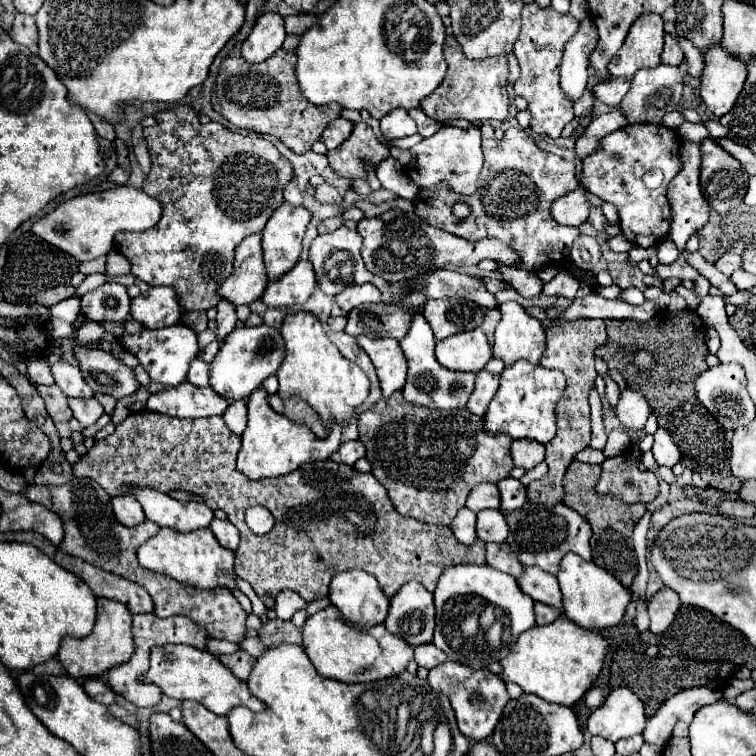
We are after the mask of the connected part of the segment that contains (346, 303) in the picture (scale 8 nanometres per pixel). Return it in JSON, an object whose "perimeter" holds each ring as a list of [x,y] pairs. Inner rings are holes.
{"perimeter":[[[363,283],[363,285],[347,287],[341,295],[335,297],[335,303],[345,313],[349,313],[353,307],[357,307],[361,303],[377,303],[377,301],[381,301],[381,291],[373,283]]]}

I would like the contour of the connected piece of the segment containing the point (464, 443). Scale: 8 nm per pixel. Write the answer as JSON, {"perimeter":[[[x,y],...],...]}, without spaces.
{"perimeter":[[[393,393],[393,397],[389,399],[381,399],[377,401],[371,409],[367,409],[365,413],[359,415],[359,441],[367,447],[367,461],[371,463],[371,473],[375,475],[375,479],[387,489],[395,509],[403,515],[403,517],[413,517],[413,519],[421,519],[421,521],[427,521],[427,523],[435,523],[435,525],[449,525],[461,507],[465,507],[465,501],[467,501],[467,495],[469,491],[479,485],[479,483],[499,483],[503,481],[505,477],[509,477],[509,471],[513,469],[513,461],[511,461],[511,453],[509,453],[509,447],[511,447],[511,441],[507,435],[489,435],[485,429],[483,429],[483,419],[469,413],[467,409],[457,409],[457,411],[427,411],[423,407],[409,407],[405,403],[405,399],[401,399],[401,393]]]}

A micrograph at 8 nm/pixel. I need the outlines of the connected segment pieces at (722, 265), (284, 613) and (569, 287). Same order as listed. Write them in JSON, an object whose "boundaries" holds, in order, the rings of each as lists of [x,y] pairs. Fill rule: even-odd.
{"boundaries":[[[[723,255],[715,261],[715,267],[723,273],[723,275],[731,275],[735,269],[741,267],[741,257],[739,255]]],[[[285,589],[285,591],[279,591],[277,597],[275,597],[275,613],[279,619],[291,619],[291,615],[297,611],[297,609],[303,609],[305,607],[305,599],[301,599],[297,593]]],[[[559,273],[557,277],[553,277],[549,283],[545,283],[543,293],[545,295],[559,295],[559,297],[567,297],[567,299],[575,299],[575,293],[579,289],[579,281],[571,275],[571,273]]]]}

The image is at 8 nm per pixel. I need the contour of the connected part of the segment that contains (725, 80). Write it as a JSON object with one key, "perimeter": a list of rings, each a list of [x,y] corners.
{"perimeter":[[[715,45],[705,51],[705,69],[701,75],[701,99],[713,117],[723,117],[731,111],[737,95],[743,89],[747,77],[745,63],[725,55],[725,51]]]}

